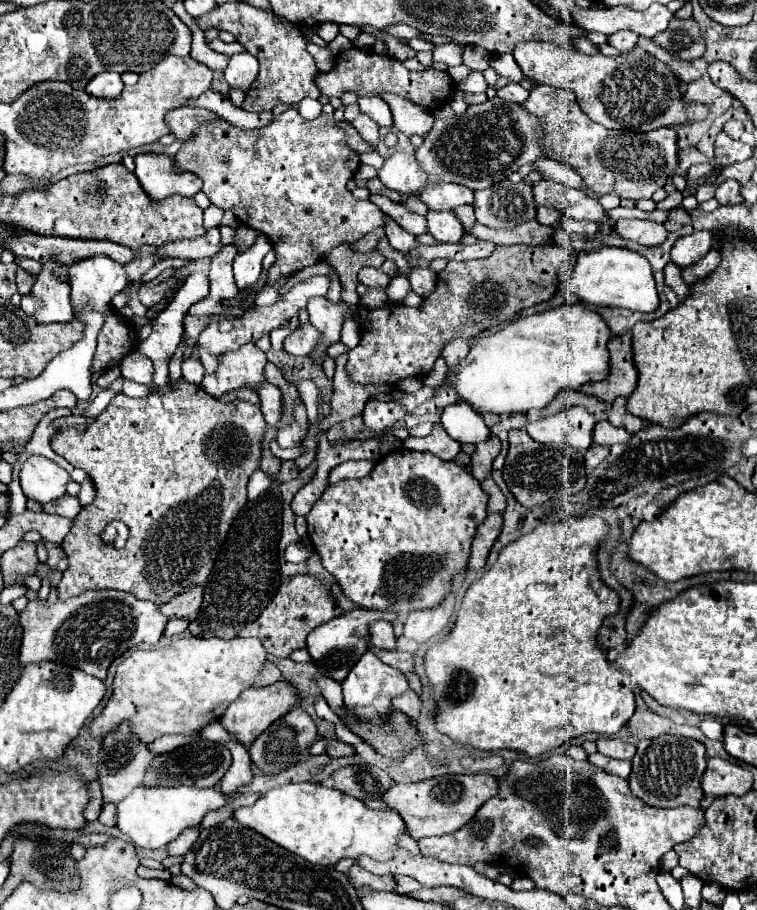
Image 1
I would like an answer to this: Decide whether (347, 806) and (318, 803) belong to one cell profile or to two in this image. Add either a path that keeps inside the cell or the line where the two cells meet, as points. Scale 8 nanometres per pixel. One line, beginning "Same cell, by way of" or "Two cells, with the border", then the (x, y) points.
Same cell, by way of (333, 808)

